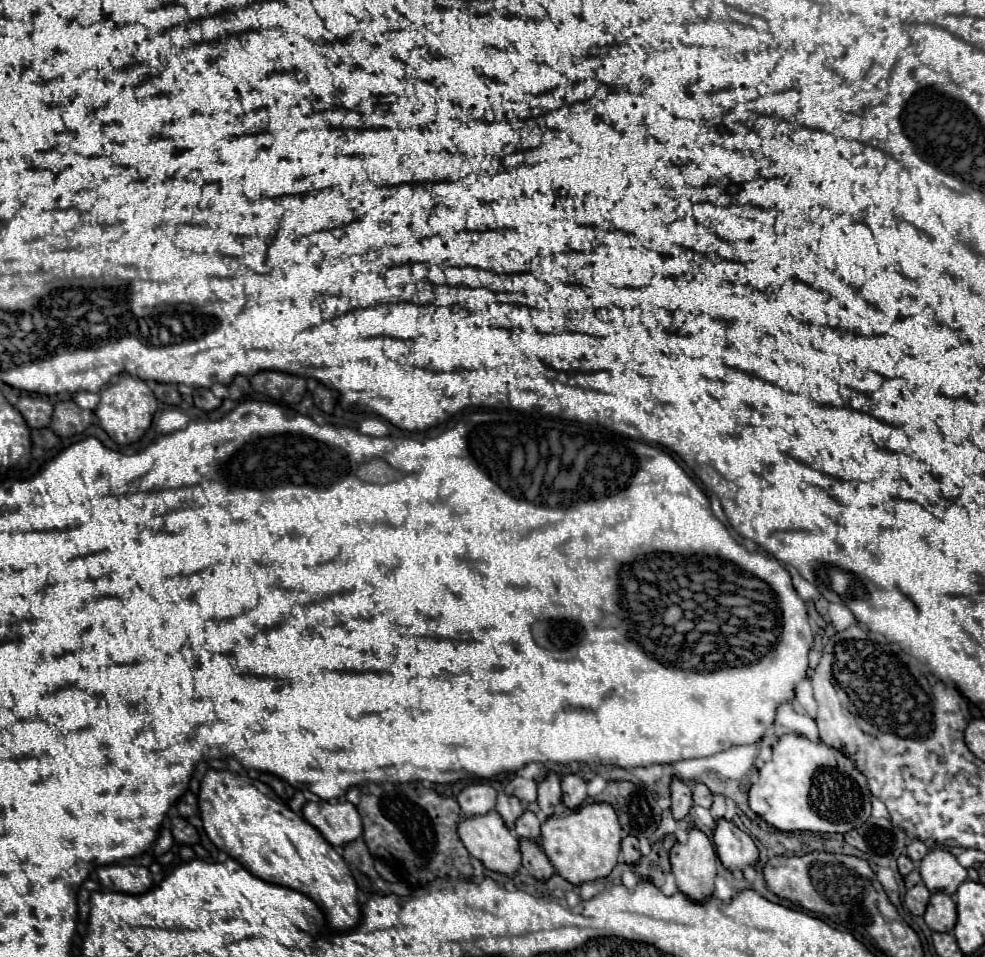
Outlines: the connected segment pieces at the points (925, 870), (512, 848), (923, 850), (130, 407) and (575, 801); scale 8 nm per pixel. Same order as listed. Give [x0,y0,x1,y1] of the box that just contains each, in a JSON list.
[[920,850,968,896],[458,810,522,878],[906,840,928,864],[94,374,156,444],[562,774,588,808]]

